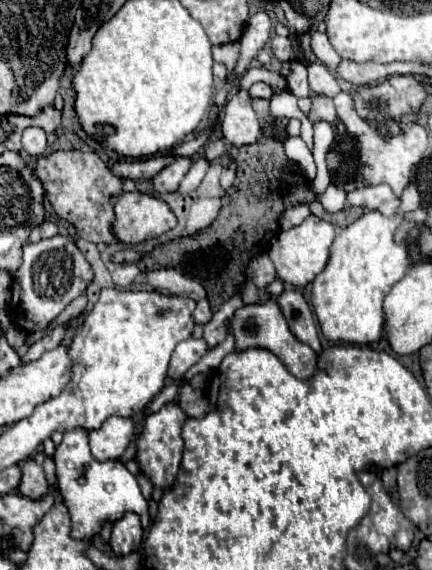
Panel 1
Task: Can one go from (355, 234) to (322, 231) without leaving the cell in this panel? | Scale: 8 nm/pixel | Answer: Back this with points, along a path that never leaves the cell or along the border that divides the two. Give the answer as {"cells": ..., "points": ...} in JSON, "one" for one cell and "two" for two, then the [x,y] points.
{"cells":"two","points":[[309,287],[311,282],[314,282],[315,278],[328,265],[332,243],[337,237],[339,230]]}

